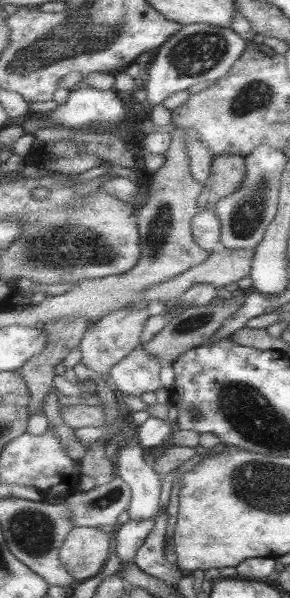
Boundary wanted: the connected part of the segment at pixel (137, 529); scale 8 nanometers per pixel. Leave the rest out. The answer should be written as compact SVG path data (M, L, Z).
M155 517L147 520L131 520L116 527L113 535L113 551L117 552L121 559L121 570L117 574L122 577L123 566L133 564L133 558L138 548L143 546L145 539L154 527Z

